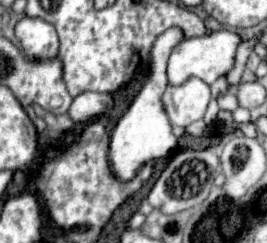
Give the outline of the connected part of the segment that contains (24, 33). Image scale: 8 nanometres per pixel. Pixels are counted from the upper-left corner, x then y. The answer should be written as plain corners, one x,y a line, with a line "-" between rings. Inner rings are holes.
24,16
16,24
16,38
22,44
22,50
34,60
52,58
58,54
56,30
52,28
52,24
40,20
40,18

